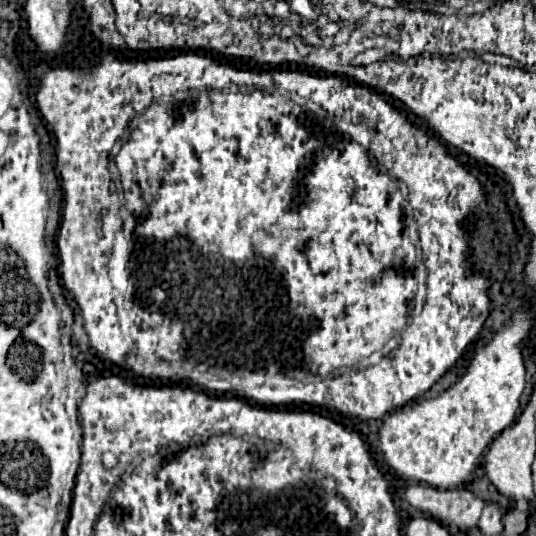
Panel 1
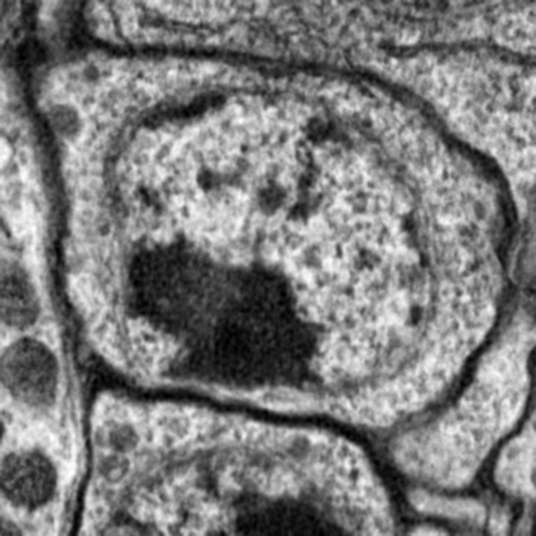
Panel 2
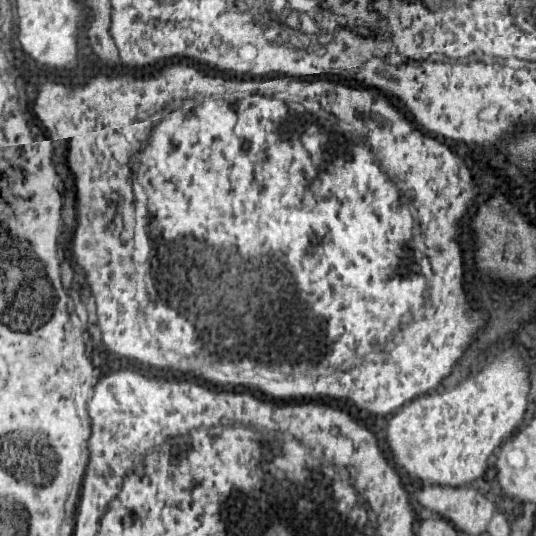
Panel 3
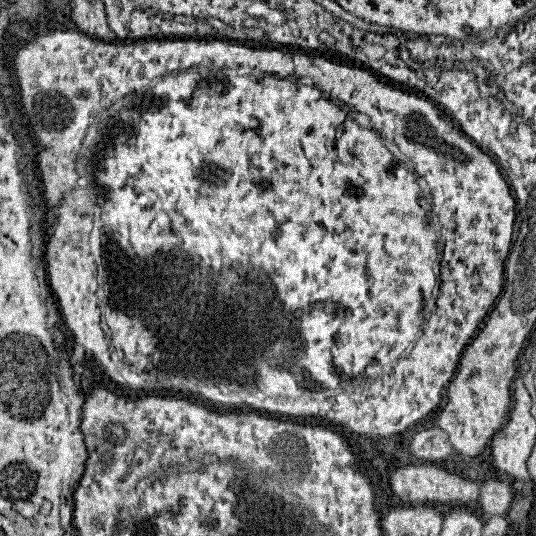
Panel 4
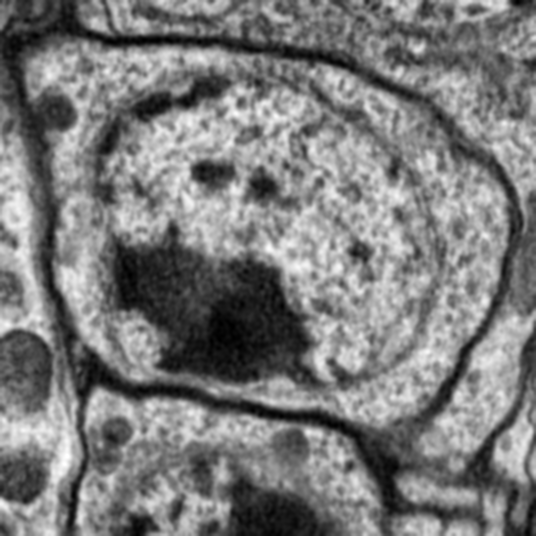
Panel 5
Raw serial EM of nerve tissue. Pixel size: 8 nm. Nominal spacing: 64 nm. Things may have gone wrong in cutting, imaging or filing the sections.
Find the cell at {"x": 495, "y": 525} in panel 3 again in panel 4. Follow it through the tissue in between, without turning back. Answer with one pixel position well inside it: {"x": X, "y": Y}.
{"x": 496, "y": 495}

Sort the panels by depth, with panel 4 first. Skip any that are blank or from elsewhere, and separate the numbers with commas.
4, 5, 2, 1, 3

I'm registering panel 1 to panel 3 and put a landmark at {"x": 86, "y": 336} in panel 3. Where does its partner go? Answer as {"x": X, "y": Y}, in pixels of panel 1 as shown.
{"x": 76, "y": 338}

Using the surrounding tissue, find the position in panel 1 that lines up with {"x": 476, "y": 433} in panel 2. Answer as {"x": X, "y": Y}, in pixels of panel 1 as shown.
{"x": 470, "y": 425}

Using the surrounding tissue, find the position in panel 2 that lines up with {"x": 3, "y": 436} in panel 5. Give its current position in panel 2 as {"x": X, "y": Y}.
{"x": 9, "y": 444}

